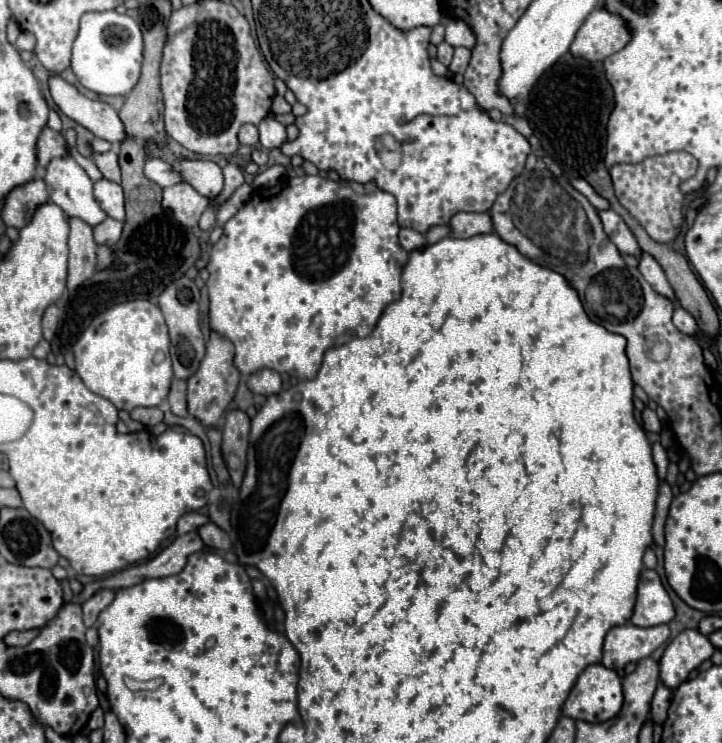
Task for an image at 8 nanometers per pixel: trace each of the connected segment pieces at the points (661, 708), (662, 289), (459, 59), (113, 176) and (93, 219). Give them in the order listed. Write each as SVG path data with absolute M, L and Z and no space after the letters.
M659 684L657 692L653 696L653 702L651 702L651 720L653 722L665 722L669 700L671 700L671 692L663 684Z
M641 252L639 256L639 272L643 274L643 278L663 296L667 298L673 298L673 290L669 288L669 282L665 278L665 272L663 268L657 264L657 260L653 260L653 256L649 256L647 252Z
M455 48L455 56L453 56L451 64L449 64L449 70L451 70L453 74L465 72L465 68L467 68L467 64L469 64L469 58L471 58L471 52L469 52L467 48Z
M117 150L103 152L101 156L95 156L93 160L95 160L97 168L101 170L103 178L113 180L113 182L119 182L121 180L121 172L119 172L119 164L117 164Z
M71 156L53 158L45 168L43 180L51 190L51 202L67 216L77 216L89 226L97 226L105 220L107 214L93 198L93 180Z

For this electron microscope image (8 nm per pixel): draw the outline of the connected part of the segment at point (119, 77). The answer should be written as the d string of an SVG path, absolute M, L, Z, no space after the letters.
M115 10L85 12L73 42L71 70L87 90L101 96L127 96L139 80L143 60L143 36L137 22Z

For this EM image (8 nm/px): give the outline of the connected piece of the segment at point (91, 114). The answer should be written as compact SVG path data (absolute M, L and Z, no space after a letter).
M49 76L49 92L55 106L71 120L91 130L97 138L109 142L125 140L125 128L117 116L117 112L99 100L89 100L83 96L73 84L65 82L61 76Z

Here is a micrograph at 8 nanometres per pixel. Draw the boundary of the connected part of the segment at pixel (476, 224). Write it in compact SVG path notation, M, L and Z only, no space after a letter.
M459 212L451 220L451 228L453 228L453 236L457 236L457 238L493 234L493 220L491 220L489 212L483 212L483 214Z

